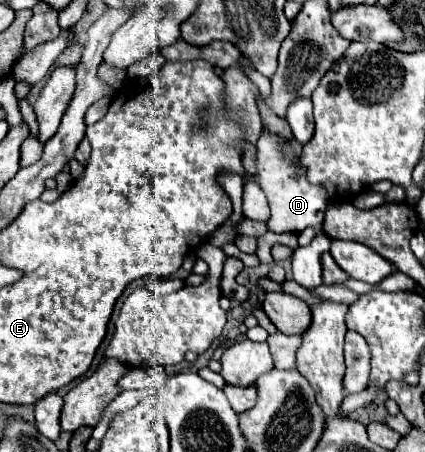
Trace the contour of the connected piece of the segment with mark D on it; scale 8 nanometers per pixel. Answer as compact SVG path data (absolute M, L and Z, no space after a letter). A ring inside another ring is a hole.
M263 131L261 139L257 141L257 181L259 187L265 191L269 207L271 207L271 217L267 221L269 231L273 233L301 233L307 227L315 227L323 223L323 213L327 209L327 193L323 187L315 187L309 181L305 181L305 175L297 163L299 159L295 157L295 151L289 141L271 135ZM301 171L301 177L295 177Z

